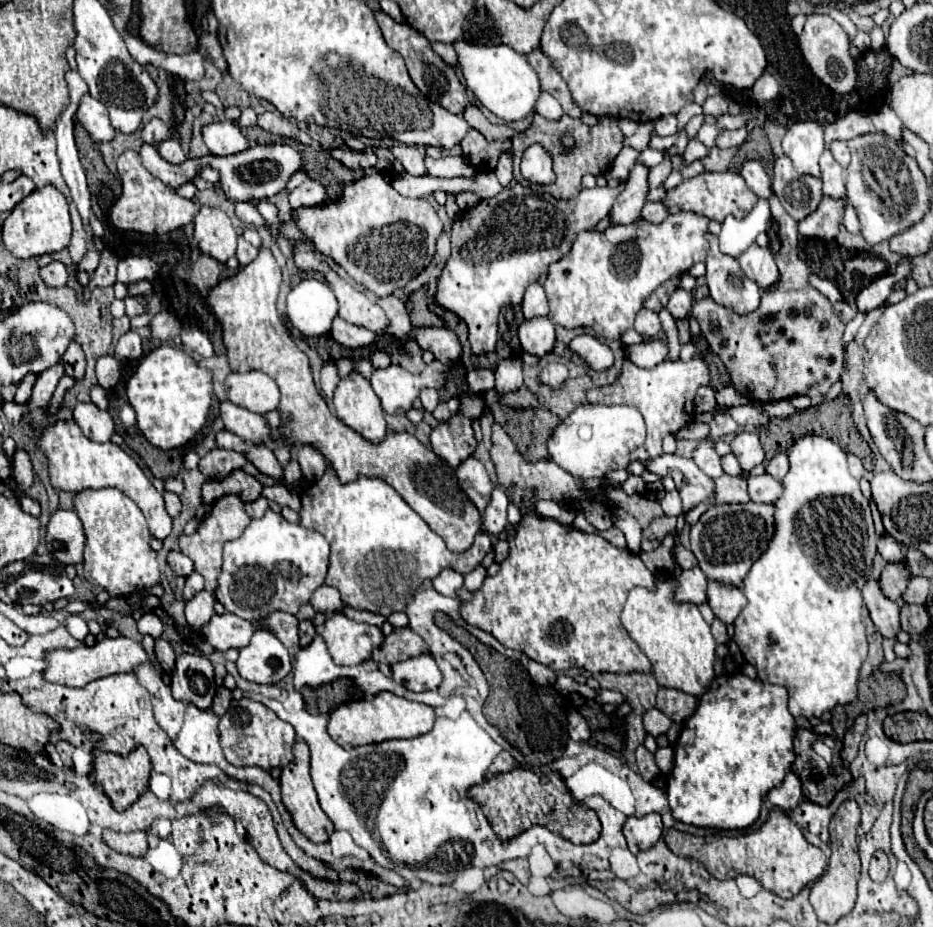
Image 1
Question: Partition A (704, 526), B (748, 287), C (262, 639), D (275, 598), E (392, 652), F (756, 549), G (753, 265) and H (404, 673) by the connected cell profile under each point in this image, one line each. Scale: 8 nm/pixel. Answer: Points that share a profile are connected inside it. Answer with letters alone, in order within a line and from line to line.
A F
B
C
D
E
G
H

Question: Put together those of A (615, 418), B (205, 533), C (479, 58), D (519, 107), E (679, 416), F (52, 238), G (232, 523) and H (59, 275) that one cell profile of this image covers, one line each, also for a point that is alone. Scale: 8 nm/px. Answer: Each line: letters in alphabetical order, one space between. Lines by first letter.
A
B G
C D
E
F
H

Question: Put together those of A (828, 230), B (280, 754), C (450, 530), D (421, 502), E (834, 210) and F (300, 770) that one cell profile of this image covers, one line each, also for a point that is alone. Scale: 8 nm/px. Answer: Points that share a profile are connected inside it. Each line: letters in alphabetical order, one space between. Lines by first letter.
A E
B
C D
F

